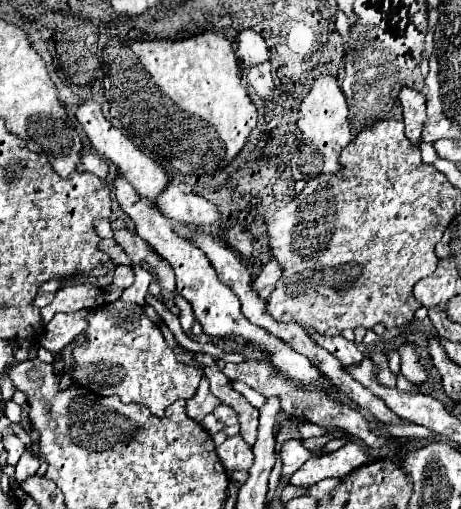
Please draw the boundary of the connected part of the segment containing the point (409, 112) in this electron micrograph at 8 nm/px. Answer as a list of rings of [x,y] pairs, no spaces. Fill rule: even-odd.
[[[403,88],[399,94],[399,102],[403,106],[405,134],[413,144],[421,144],[421,128],[425,122],[425,96],[417,90]]]

